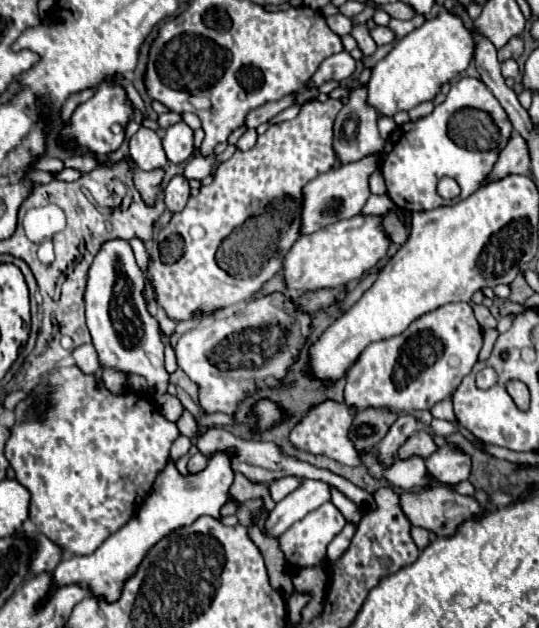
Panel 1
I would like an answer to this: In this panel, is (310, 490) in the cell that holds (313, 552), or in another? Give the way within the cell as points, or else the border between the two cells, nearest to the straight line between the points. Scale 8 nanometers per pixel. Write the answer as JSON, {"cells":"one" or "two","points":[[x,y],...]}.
{"cells":"two","points":[[279,537],[289,527],[292,527],[293,523],[300,521],[311,511],[318,509],[323,503],[331,502]]}

